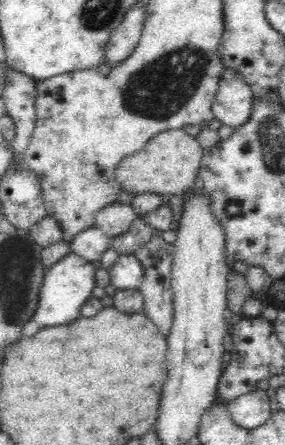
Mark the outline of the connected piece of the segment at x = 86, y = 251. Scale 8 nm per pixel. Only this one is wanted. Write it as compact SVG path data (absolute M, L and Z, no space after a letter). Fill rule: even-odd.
M89 227L77 233L70 241L70 248L81 259L98 264L101 256L110 247L111 237L105 235L98 227Z

